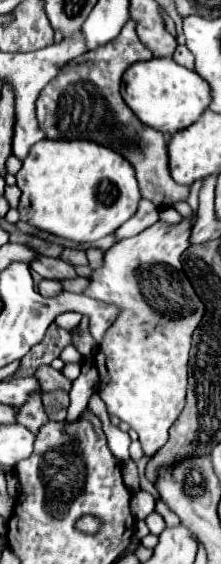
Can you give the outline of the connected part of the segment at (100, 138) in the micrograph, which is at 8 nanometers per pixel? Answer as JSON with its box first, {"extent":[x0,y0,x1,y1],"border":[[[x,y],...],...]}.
{"extent":[36,20,190,210],"border":[[[128,20],[122,32],[108,44],[90,50],[60,70],[60,74],[42,88],[36,100],[36,118],[46,138],[50,140],[90,140],[110,150],[118,150],[136,170],[142,198],[166,210],[176,202],[186,202],[190,186],[172,180],[168,166],[168,140],[158,130],[142,124],[138,116],[120,98],[122,74],[128,66],[140,60],[150,60],[152,52],[138,40],[134,22]]]}

